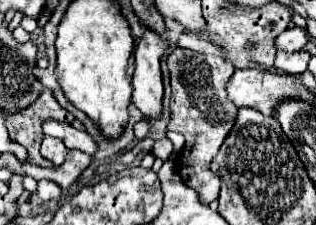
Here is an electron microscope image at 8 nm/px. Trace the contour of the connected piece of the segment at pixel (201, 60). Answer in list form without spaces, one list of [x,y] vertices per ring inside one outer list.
[[[175,49],[173,53],[167,55],[167,65],[171,71],[171,89],[173,89],[169,103],[171,117],[167,129],[179,131],[185,137],[185,147],[179,153],[175,165],[185,185],[189,185],[199,193],[203,205],[209,205],[219,197],[219,177],[209,169],[209,165],[215,153],[219,151],[223,137],[227,137],[231,125],[235,123],[237,107],[231,105],[225,91],[225,83],[229,81],[235,67],[231,61],[195,53],[191,49]]]

